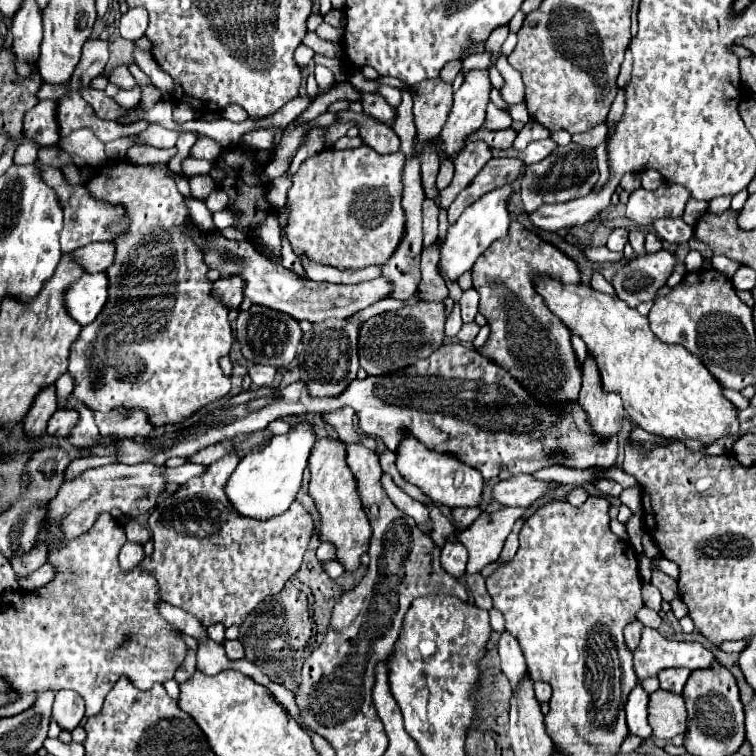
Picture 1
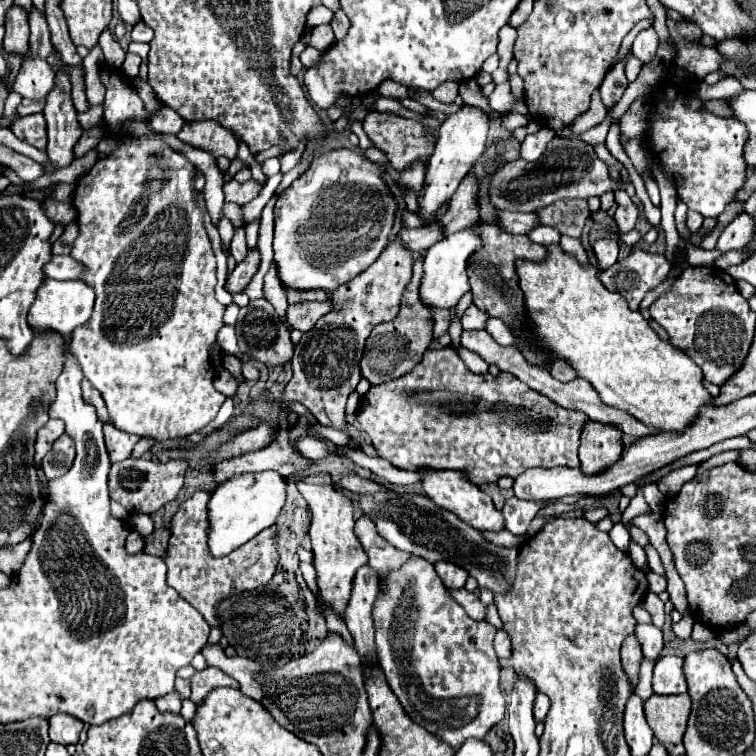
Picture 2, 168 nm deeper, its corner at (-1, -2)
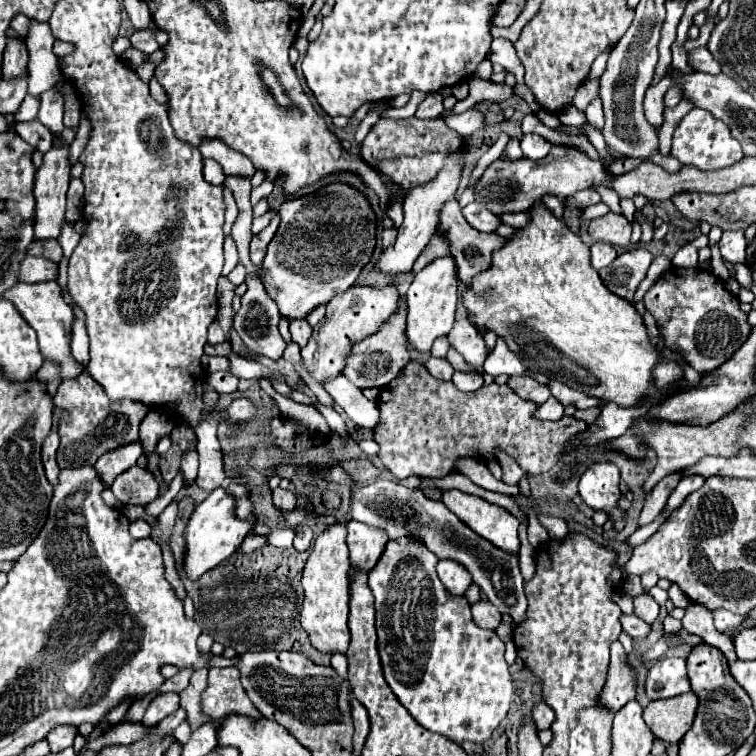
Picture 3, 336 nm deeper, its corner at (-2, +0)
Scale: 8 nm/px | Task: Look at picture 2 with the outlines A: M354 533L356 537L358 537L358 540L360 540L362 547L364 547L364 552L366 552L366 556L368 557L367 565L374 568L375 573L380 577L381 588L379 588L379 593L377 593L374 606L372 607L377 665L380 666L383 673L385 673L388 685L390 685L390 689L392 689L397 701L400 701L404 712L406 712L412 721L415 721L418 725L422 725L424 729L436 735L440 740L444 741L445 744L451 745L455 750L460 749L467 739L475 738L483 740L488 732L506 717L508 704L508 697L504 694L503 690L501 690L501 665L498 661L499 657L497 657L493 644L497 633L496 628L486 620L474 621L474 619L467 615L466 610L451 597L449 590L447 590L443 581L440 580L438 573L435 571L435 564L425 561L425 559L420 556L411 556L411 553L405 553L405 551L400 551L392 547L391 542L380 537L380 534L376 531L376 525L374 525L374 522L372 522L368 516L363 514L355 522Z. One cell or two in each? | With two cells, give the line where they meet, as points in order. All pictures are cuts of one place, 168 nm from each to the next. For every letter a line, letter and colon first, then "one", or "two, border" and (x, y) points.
A: two, border (411, 556), (397, 568), (391, 569), (380, 577)

